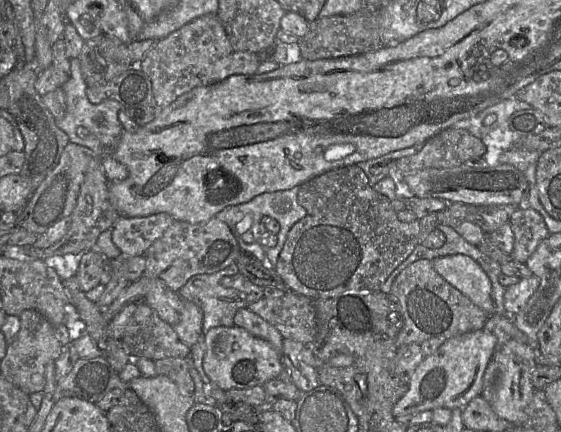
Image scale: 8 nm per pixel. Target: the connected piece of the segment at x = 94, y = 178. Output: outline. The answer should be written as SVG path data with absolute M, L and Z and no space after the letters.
M95 156L93 157L86 171L83 182L81 183L80 191L79 191L78 198L77 198L77 203L76 203L76 206L73 212L70 215L70 225L65 235L57 242L45 248L36 248L33 246L20 246L20 247L28 247L27 255L31 259L45 260L46 258L49 258L52 256L65 255L68 253L82 255L85 251L94 249L95 243L100 233L106 229L110 229L118 217L119 217L119 213L112 205L110 198L109 198L108 179L105 176L101 158Z

